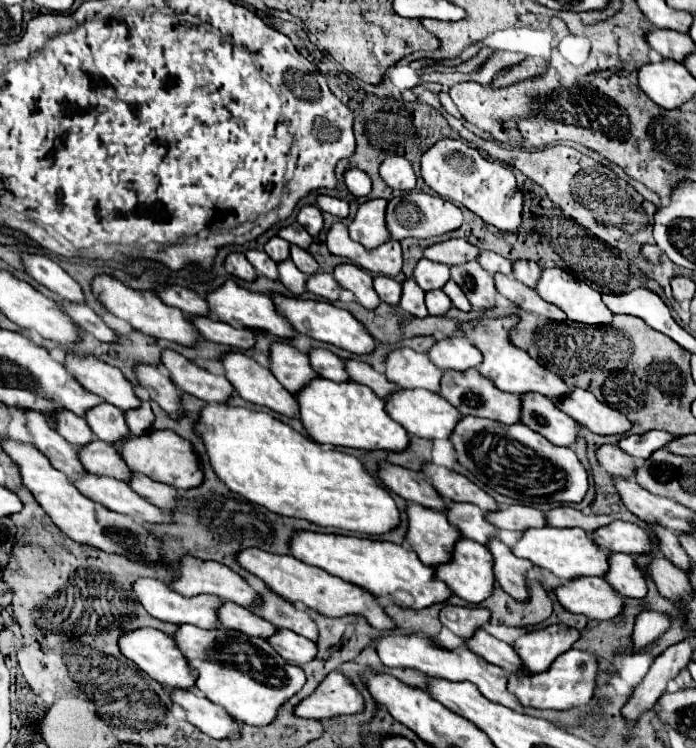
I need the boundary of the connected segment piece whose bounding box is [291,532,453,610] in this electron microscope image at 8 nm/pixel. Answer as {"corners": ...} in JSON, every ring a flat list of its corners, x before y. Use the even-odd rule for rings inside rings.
{"corners":[[299,532,299,536,291,540,291,554,311,566,323,568,329,574,343,578,345,582,353,582,357,586,367,588,377,598,391,598,401,608,421,610,433,604,443,604,453,596,447,584,435,576,435,570,431,566,423,566,423,562,419,560,419,556,415,556,411,548,397,546,391,542,355,536],[399,592,405,592,409,596,401,596]]}

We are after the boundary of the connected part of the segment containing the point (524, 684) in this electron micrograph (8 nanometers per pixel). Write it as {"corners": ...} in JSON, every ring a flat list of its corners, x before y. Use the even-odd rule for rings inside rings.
{"corners":[[569,650,563,656,559,656,559,660,555,660,555,666,551,666,547,672,531,676,511,676,511,692,519,696,519,702,523,706,533,706,533,708,571,710,587,706,595,694,597,670,599,668,595,654,583,650]]}

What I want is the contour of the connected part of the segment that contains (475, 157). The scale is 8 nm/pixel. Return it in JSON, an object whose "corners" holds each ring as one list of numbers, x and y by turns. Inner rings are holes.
{"corners":[[439,140,421,158,421,176,441,198,453,200,469,208,483,222,499,228,501,232,517,234,523,216,523,192,517,186,513,172,501,162,485,160,477,148,461,140]]}

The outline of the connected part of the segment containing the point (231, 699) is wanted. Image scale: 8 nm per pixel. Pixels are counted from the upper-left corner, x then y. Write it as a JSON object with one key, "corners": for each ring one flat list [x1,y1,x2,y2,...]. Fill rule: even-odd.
{"corners":[[179,626,175,642,187,656,191,668,199,672,197,690,219,706,223,706,237,722,249,726,267,726,277,718,279,708,295,696,305,684,305,672,283,660,267,640,243,636,243,632,217,628,203,630,199,626]]}

